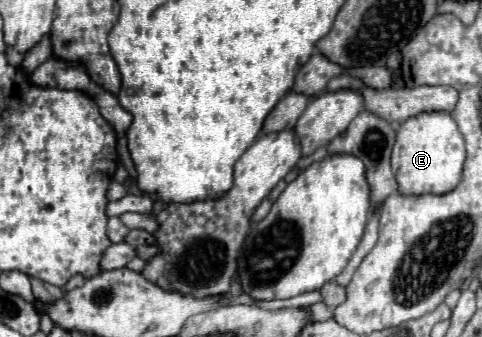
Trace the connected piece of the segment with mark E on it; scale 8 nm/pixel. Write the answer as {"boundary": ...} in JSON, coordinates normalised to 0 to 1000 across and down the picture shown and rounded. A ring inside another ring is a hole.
{"boundary":[[[876,332],[871,344],[846,350],[822,392],[822,427],[813,445],[813,504],[822,516],[830,570],[842,582],[867,582],[867,576],[925,576],[954,540],[959,522],[959,487],[967,469],[963,439],[963,404],[954,404],[950,368],[942,362],[934,332]]]}

